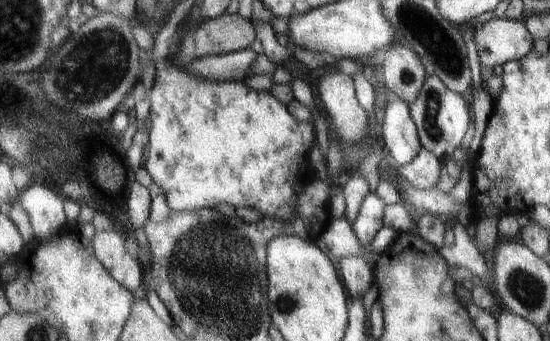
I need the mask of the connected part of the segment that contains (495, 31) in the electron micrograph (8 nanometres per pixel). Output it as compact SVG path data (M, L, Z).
M493 18L474 31L483 68L522 59L533 47L523 20Z

